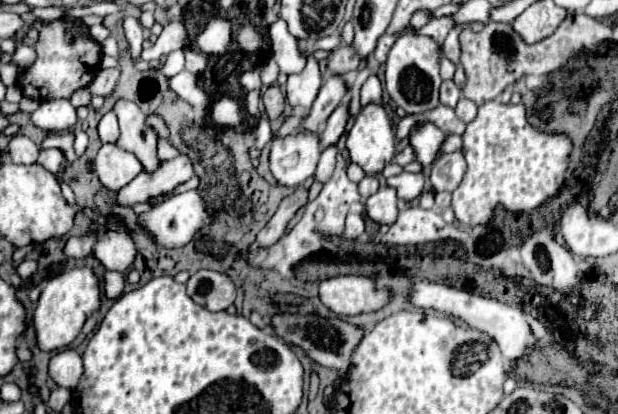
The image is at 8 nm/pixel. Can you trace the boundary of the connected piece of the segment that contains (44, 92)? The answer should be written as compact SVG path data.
M57 19L49 25L43 25L41 21L35 23L35 29L39 29L39 39L35 43L37 61L25 69L23 77L17 81L25 97L47 101L47 99L69 99L73 91L87 87L95 73L99 71L101 61L101 47L95 43L87 27L81 25L79 19Z

